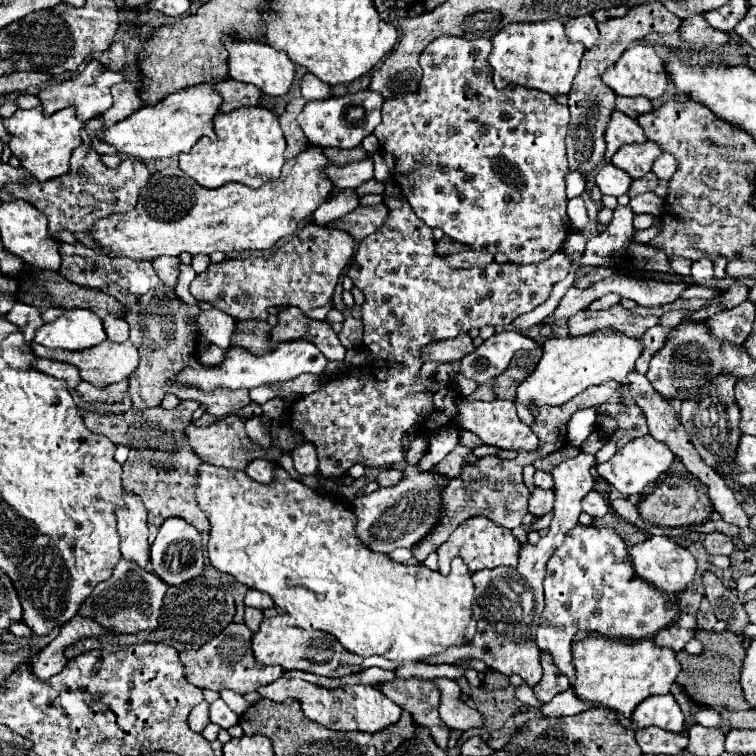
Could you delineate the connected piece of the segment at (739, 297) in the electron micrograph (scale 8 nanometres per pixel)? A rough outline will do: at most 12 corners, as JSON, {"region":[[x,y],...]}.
{"region":[[734,279],[722,303],[730,309],[746,301],[748,287]]}

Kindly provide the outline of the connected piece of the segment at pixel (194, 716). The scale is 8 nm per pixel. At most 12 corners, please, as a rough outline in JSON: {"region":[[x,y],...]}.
{"region":[[198,703],[188,717],[192,731],[202,733],[210,723],[208,703]]}

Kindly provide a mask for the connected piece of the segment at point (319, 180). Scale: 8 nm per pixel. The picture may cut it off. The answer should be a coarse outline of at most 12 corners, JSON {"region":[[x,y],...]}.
{"region":[[308,145],[258,189],[150,175],[92,239],[130,259],[270,249],[334,191]]}

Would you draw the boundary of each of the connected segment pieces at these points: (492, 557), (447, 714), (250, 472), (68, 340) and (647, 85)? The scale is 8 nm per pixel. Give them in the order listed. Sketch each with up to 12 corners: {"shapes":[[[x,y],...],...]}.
{"shapes":[[[472,517],[438,547],[440,573],[460,555],[470,571],[516,565],[520,543]],[[436,677],[440,719],[450,729],[482,725],[456,681]],[[254,459],[246,465],[246,475],[268,483],[274,463]],[[68,309],[34,343],[68,351],[100,345],[98,313]],[[630,47],[602,81],[616,95],[658,99],[668,75],[660,55]]]}

